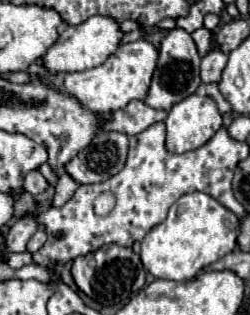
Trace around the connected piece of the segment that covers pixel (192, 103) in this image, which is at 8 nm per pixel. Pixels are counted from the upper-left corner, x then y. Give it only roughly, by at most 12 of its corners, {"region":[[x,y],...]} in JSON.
{"region":[[195,93],[171,107],[167,151],[203,147],[223,127],[211,97]]}

